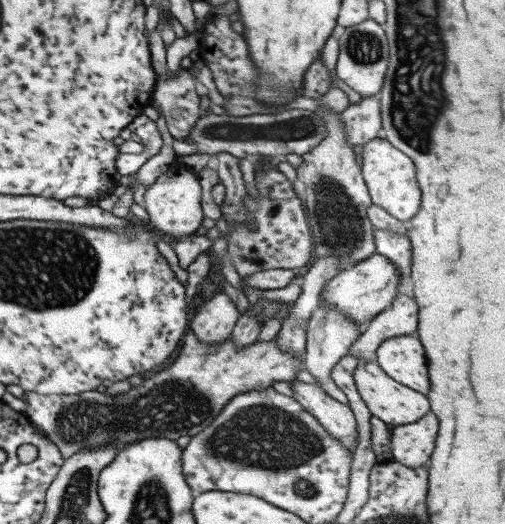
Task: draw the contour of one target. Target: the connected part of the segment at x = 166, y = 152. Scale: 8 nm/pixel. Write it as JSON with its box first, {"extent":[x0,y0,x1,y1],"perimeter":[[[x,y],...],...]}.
{"extent":[137,99,176,186],"perimeter":[[[153,99],[150,100],[148,105],[152,105],[152,107],[158,111],[159,118],[155,122],[161,132],[163,146],[157,154],[149,158],[149,160],[137,170],[138,185],[142,184],[144,186],[151,186],[155,183],[156,178],[167,172],[170,164],[176,161],[175,152],[173,150],[174,138],[167,128],[165,116],[161,114],[161,109],[154,103]]]}

